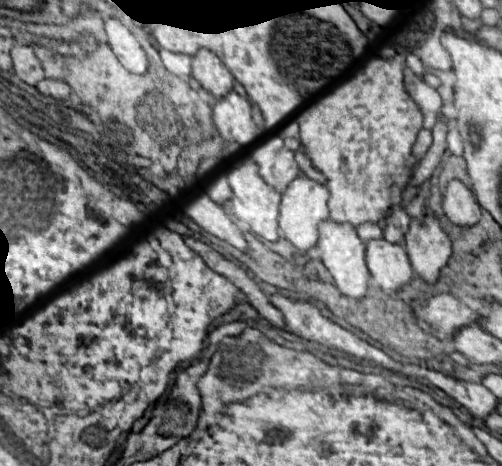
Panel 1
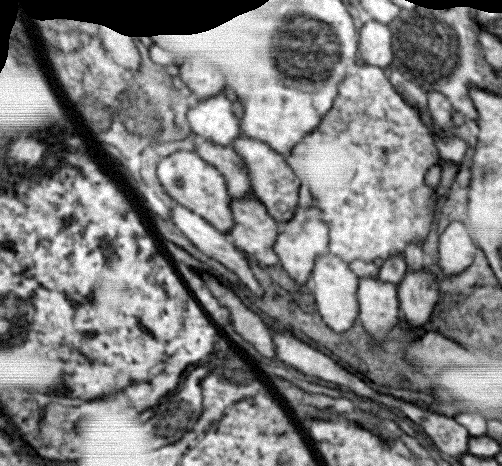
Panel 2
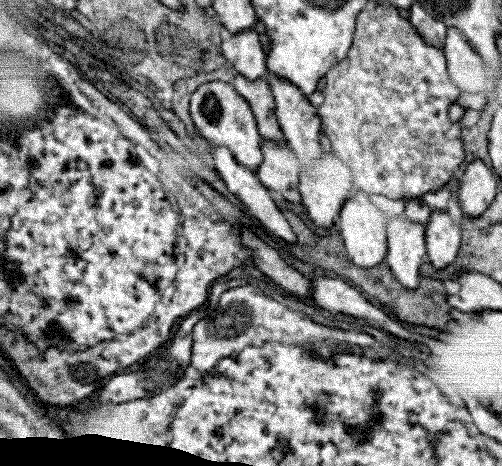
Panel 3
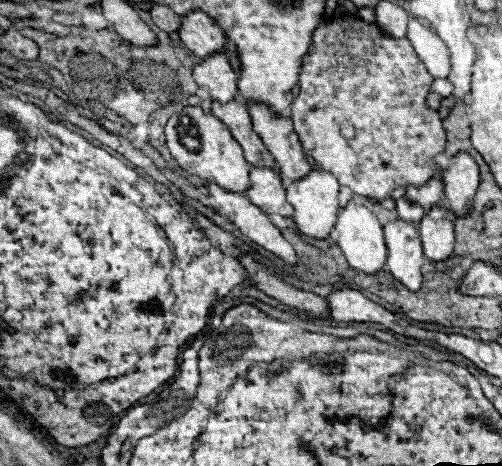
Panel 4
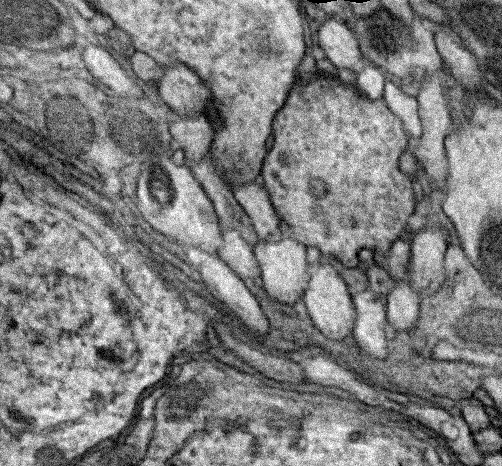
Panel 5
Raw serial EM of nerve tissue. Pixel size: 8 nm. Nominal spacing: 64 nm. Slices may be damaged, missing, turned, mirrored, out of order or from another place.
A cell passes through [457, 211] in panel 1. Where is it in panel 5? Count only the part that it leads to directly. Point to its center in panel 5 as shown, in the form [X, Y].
[426, 268]

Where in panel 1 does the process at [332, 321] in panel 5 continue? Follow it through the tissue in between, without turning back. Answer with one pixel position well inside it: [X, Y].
[341, 250]

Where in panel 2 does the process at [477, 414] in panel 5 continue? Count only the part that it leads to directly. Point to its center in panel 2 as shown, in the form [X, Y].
[476, 423]

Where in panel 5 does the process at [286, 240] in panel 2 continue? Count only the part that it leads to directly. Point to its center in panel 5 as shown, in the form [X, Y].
[284, 265]

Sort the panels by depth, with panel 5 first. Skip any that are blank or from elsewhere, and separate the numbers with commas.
5, 4, 3, 2, 1

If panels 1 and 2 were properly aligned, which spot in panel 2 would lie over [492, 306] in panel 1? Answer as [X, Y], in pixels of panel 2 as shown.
[474, 341]

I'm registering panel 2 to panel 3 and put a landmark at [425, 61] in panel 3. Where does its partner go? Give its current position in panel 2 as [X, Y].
[406, 126]

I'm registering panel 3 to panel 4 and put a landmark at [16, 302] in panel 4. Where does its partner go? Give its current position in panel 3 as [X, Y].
[16, 255]

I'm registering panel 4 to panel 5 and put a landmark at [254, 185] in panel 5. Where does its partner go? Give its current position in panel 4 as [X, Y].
[283, 131]

